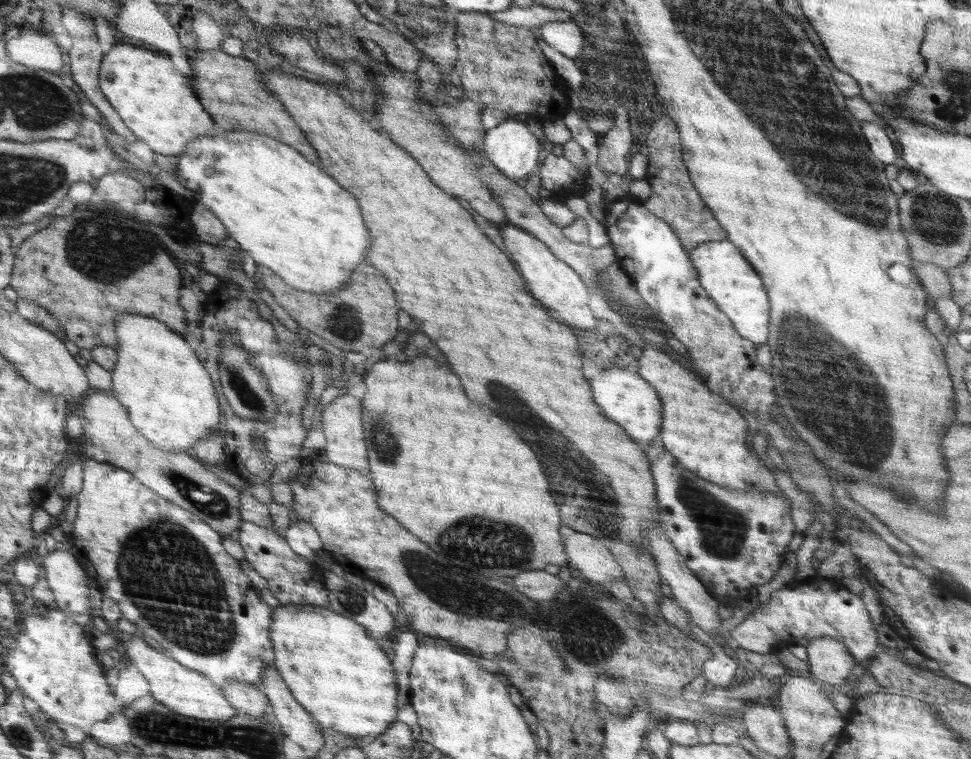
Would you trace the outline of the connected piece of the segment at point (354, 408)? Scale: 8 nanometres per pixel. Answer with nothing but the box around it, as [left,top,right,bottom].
[321,394,370,476]

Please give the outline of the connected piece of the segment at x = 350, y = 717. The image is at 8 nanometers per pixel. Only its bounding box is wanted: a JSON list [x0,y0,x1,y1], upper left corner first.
[269,604,399,738]

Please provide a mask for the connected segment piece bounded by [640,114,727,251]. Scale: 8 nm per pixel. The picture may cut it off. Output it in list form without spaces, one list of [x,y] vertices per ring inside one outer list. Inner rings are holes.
[[[666,114],[651,126],[647,134],[648,168],[644,180],[652,187],[651,195],[641,205],[658,218],[667,222],[683,247],[692,251],[704,242],[721,241],[726,232],[714,218],[713,212],[705,205],[694,189],[690,175],[683,161],[682,143],[677,124]]]

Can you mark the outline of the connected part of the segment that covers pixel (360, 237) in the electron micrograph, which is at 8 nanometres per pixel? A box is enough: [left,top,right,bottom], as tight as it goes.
[176,130,370,294]

